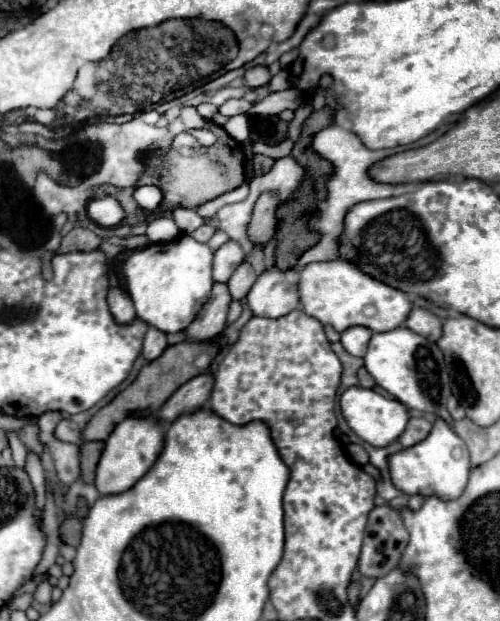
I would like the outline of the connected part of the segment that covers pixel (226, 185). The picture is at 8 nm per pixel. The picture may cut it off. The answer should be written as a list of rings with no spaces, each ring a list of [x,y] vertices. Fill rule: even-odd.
[[[182,107],[180,119],[186,127],[208,127],[216,135],[216,145],[212,149],[206,149],[198,145],[194,137],[188,137],[188,133],[182,133],[182,141],[176,139],[172,149],[164,155],[164,179],[160,181],[164,199],[158,211],[172,211],[174,207],[188,207],[194,209],[210,199],[216,199],[218,195],[232,191],[244,183],[244,151],[238,141],[234,141],[220,125],[214,121],[202,119],[194,107]],[[216,147],[222,147],[222,157],[218,155]],[[216,153],[216,157],[214,157]]]

